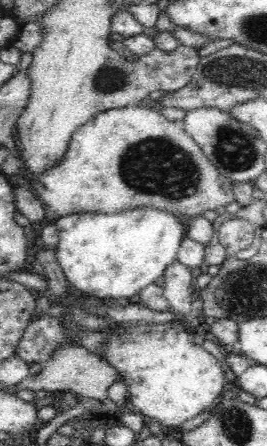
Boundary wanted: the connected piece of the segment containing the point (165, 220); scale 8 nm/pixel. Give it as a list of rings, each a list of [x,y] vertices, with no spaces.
[[[150,206],[111,214],[73,213],[56,217],[53,223],[59,230],[58,243],[53,247],[56,261],[71,289],[99,300],[135,300],[141,289],[155,283],[176,261],[187,233],[177,214]]]

